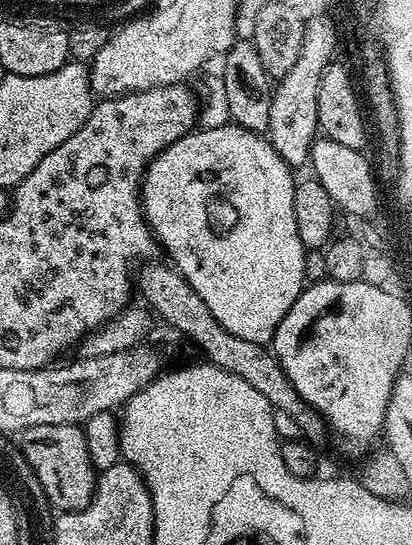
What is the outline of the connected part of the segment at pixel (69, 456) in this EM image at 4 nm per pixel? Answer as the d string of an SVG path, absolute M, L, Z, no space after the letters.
M39 425L22 432L19 449L35 470L50 506L59 513L80 511L95 493L97 472L88 455L82 428L78 425Z

